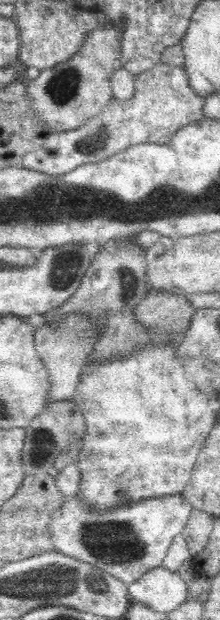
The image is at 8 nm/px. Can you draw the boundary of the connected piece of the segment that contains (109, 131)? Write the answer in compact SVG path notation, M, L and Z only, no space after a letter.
M159 62L151 70L141 72L136 75L135 90L131 98L127 100L111 100L107 106L101 109L99 114L95 114L83 126L75 130L51 132L46 136L44 144L28 153L18 168L37 171L47 175L65 175L79 166L102 162L112 158L115 154L123 152L129 146L137 144L169 144L172 136L183 126L193 124L203 120L204 98L201 98L194 90L191 90L190 82L183 66L173 66Z

